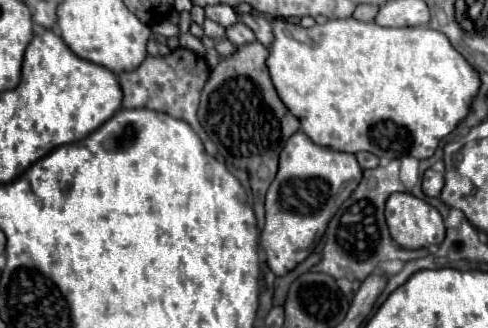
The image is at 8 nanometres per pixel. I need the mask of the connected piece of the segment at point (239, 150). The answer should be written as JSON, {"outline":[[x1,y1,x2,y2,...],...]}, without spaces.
{"outline":[[255,41,239,47,237,53,229,59,221,59,201,91,199,105,199,121,217,145,219,153,227,163,249,173,259,231,265,223,263,201,267,187,277,175,279,151,283,149,283,143,295,131,299,131,299,119,287,111,271,83,271,75,267,71,267,55,269,49]]}

